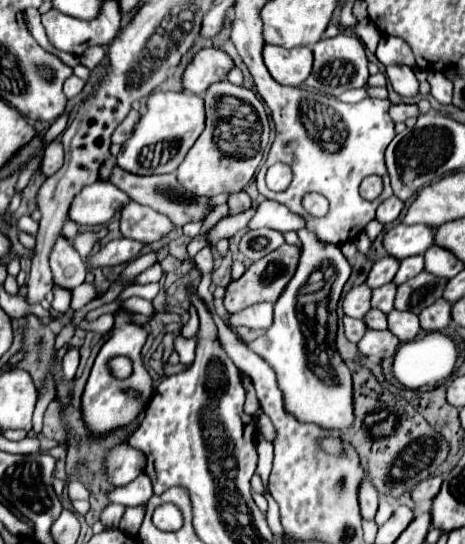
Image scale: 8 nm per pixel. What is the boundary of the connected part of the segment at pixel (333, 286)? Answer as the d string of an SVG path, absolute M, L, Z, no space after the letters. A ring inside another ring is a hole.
M303 228L297 230L297 236L303 244L301 260L293 280L275 304L275 322L263 336L253 342L245 342L245 346L249 346L249 350L259 354L273 368L277 386L283 392L287 414L293 414L299 422L313 422L323 430L345 432L353 426L353 378L335 348L335 332L337 302L351 274L351 266L339 246L323 244ZM319 352L327 354L329 364L337 372L337 382L319 380L311 372L309 362L317 360Z

